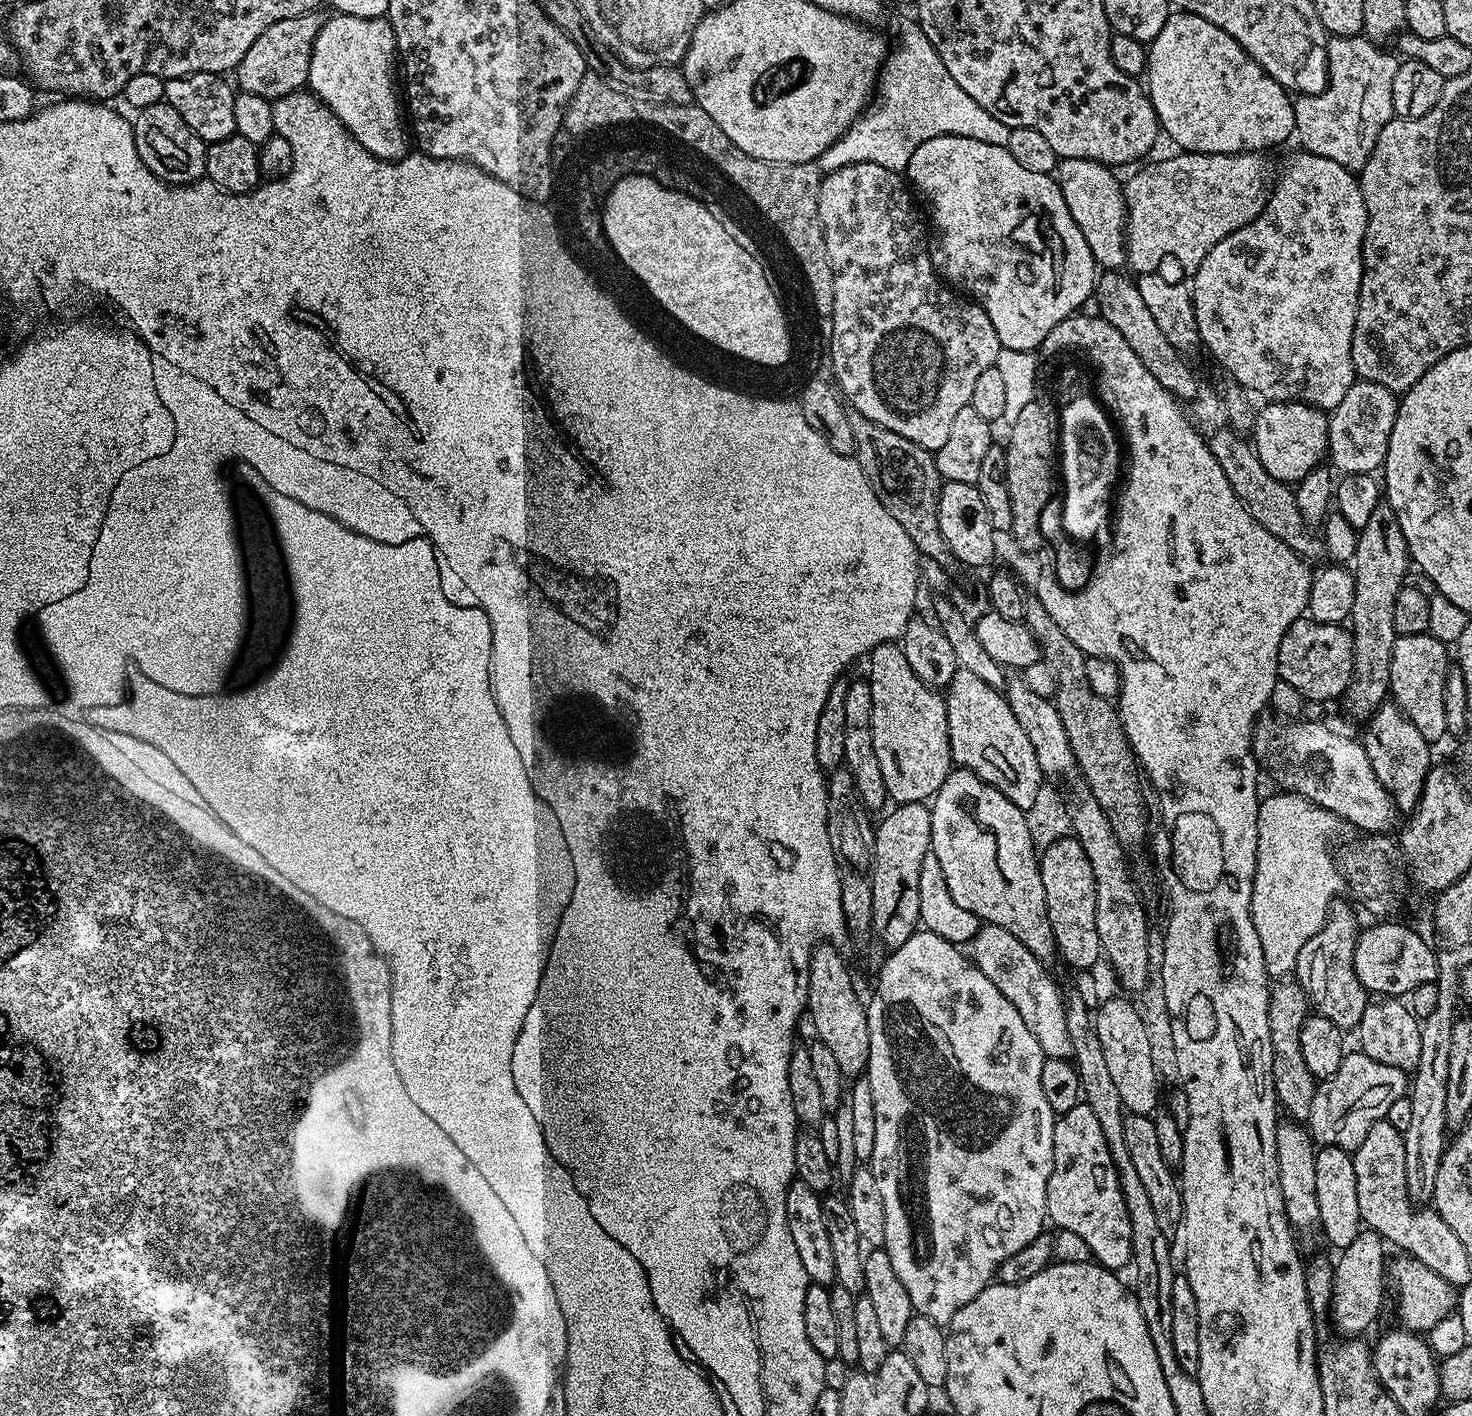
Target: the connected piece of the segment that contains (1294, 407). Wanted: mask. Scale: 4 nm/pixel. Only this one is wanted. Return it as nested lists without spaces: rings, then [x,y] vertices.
[[[1271,401],[1257,411],[1252,445],[1271,477],[1296,484],[1321,465],[1328,449],[1328,416],[1303,401]]]

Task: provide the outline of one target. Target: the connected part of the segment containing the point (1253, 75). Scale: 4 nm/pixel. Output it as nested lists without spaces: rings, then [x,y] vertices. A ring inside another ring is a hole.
[[[1173,11],[1166,18],[1166,26],[1147,45],[1148,70],[1146,91],[1152,100],[1156,117],[1165,137],[1169,136],[1177,149],[1202,154],[1238,154],[1239,152],[1263,153],[1283,140],[1292,140],[1296,130],[1296,109],[1293,97],[1283,88],[1226,30],[1198,18],[1198,14]]]

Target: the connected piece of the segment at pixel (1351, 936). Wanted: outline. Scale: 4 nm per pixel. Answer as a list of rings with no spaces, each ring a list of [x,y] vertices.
[[[1344,898],[1333,900],[1322,930],[1311,936],[1298,953],[1294,973],[1294,979],[1304,987],[1304,993],[1308,995],[1308,1003],[1315,1015],[1330,1018],[1330,1022],[1334,1022],[1334,1026],[1342,1030],[1359,1029],[1362,1014],[1366,1014],[1366,1006],[1370,1002],[1370,993],[1358,982],[1358,974],[1354,968],[1356,940],[1360,937],[1362,928],[1361,925],[1356,925],[1357,909],[1352,904],[1351,906]]]

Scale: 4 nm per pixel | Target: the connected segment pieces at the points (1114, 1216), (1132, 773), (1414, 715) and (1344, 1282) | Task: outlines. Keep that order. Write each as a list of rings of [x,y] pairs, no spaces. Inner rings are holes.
[[[1083,1102],[1073,1103],[1067,1112],[1057,1119],[1054,1126],[1054,1170],[1048,1183],[1047,1219],[1056,1223],[1057,1229],[1074,1230],[1086,1246],[1090,1246],[1092,1260],[1103,1268],[1121,1270],[1132,1263],[1132,1235],[1130,1234],[1130,1214],[1126,1210],[1126,1198],[1122,1194],[1120,1175],[1116,1172],[1116,1163],[1110,1154],[1106,1134],[1102,1134],[1102,1125],[1094,1115],[1094,1110]]]
[[[1034,594],[1025,599],[1022,622],[1040,643],[1040,655],[1048,663],[1056,679],[1054,703],[1058,710],[1058,718],[1062,718],[1062,727],[1066,730],[1066,738],[1070,738],[1070,750],[1076,759],[1079,775],[1084,775],[1084,780],[1088,783],[1085,784],[1087,791],[1091,792],[1093,798],[1098,802],[1102,814],[1106,814],[1106,818],[1110,818],[1110,826],[1114,826],[1114,834],[1118,834],[1118,838],[1125,848],[1135,850],[1144,839],[1145,843],[1150,836],[1148,812],[1144,809],[1145,785],[1142,783],[1142,773],[1139,764],[1136,763],[1136,756],[1124,733],[1117,705],[1113,701],[1094,694],[1094,690],[1086,678],[1084,652],[1078,650],[1078,646],[1074,646],[1074,642],[1070,642],[1070,638],[1066,638],[1066,634],[1062,634],[1062,626],[1058,626],[1058,622],[1054,622],[1054,618],[1050,618],[1046,606],[1042,606],[1042,602]]]
[[[1410,634],[1397,636],[1394,642],[1393,657],[1390,658],[1390,696],[1401,709],[1406,719],[1418,726],[1418,734],[1430,742],[1436,742],[1446,736],[1446,710],[1442,703],[1442,694],[1446,690],[1446,678],[1450,661],[1450,648],[1447,643],[1429,635]]]
[[[1362,1230],[1350,1246],[1339,1253],[1340,1261],[1334,1264],[1331,1323],[1341,1337],[1356,1338],[1380,1316],[1380,1307],[1386,1296],[1386,1241],[1374,1231]],[[1336,1323],[1336,1324],[1335,1324]]]

